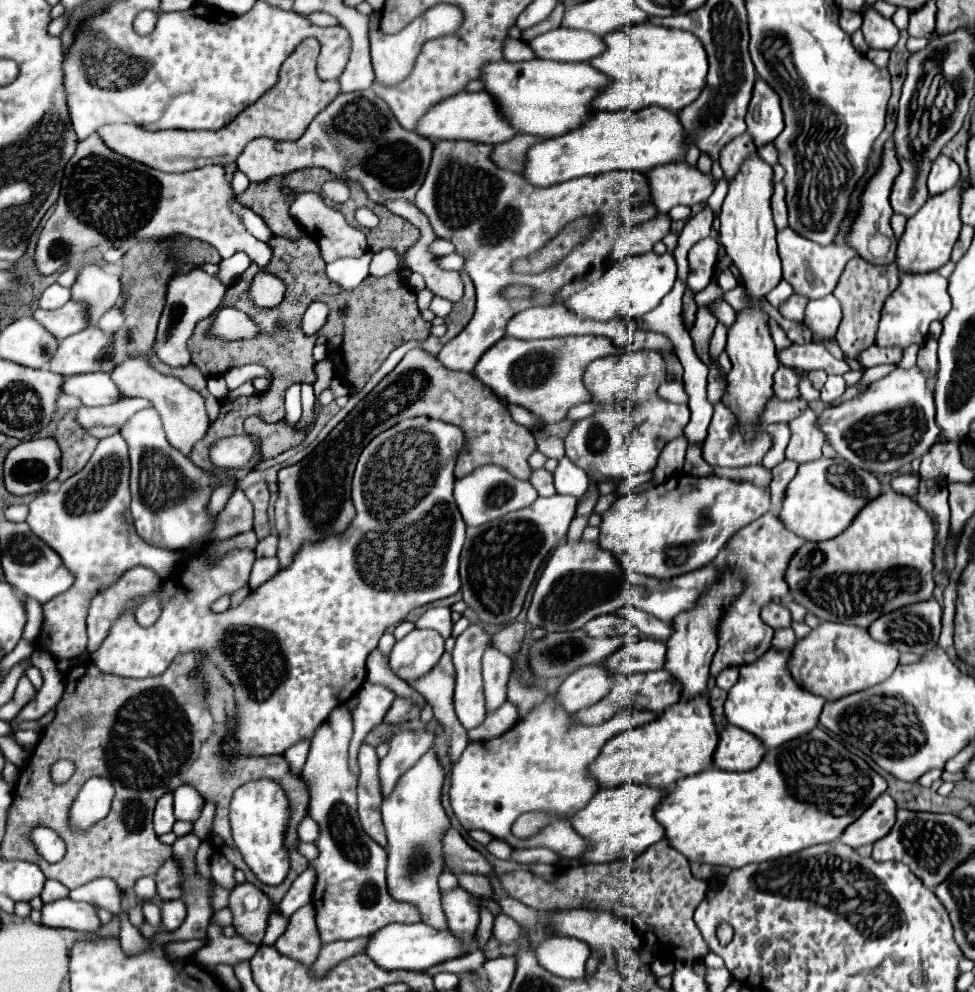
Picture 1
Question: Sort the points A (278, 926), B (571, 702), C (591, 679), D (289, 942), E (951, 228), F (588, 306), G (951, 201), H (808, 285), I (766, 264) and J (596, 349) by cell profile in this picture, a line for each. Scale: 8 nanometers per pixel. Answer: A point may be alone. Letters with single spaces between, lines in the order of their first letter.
A
B C
D
E G
F
H
I
J

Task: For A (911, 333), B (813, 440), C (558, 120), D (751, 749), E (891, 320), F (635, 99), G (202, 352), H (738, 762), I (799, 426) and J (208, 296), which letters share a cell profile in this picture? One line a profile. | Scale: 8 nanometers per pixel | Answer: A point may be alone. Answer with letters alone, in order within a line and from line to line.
A E
B I
C
D H
F
G
J

